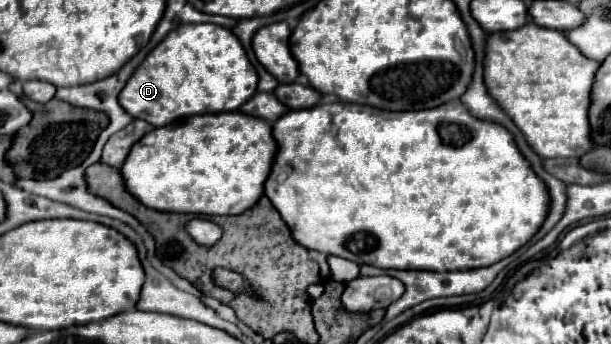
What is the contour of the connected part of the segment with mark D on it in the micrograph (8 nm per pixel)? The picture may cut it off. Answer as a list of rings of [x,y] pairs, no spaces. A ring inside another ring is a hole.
[[[187,23],[171,29],[141,61],[119,93],[119,103],[131,117],[163,127],[189,115],[235,111],[255,91],[257,73],[239,39],[229,29],[213,23]]]

